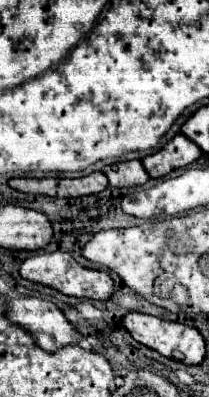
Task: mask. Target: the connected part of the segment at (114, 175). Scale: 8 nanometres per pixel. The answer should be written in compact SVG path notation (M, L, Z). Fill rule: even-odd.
M120 161L106 165L102 171L108 177L110 187L136 187L144 185L150 179L140 161Z

